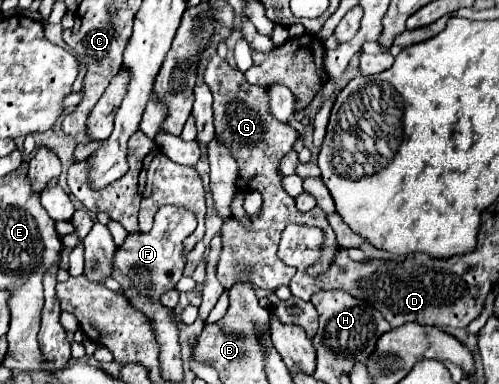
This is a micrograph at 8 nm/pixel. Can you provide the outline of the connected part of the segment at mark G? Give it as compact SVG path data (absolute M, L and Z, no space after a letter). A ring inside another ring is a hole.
M217 54L209 58L209 64L205 68L205 84L213 92L213 112L215 112L215 132L231 152L235 152L235 158L239 160L239 190L257 190L263 194L263 206L255 216L249 216L251 224L243 226L237 218L227 220L221 228L223 236L223 252L217 264L217 278L219 282L229 290L229 286L241 278L243 274L249 274L249 280L263 290L275 290L277 286L287 286L289 280L295 274L295 268L283 264L277 258L277 246L281 240L281 232L289 224L307 224L307 226L319 226L323 228L325 240L323 240L323 253L321 260L307 268L311 276L319 276L327 270L327 264L331 264L331 256L339 250L335 232L327 222L327 216L321 208L313 208L311 212L299 214L295 208L295 200L283 192L281 186L281 174L277 172L281 158L291 152L293 142L299 140L297 132L275 120L271 112L267 110L267 92L263 86L251 86L247 80L243 80L243 74L235 68L231 68L223 58Z

